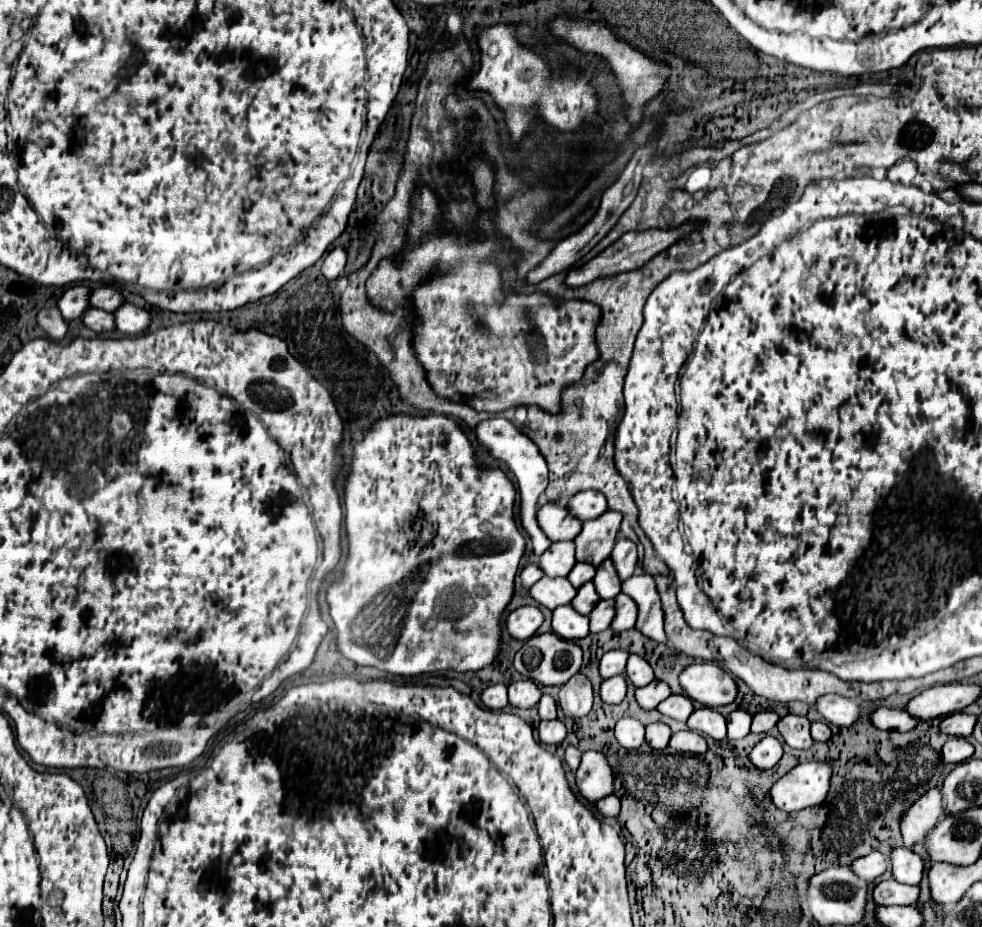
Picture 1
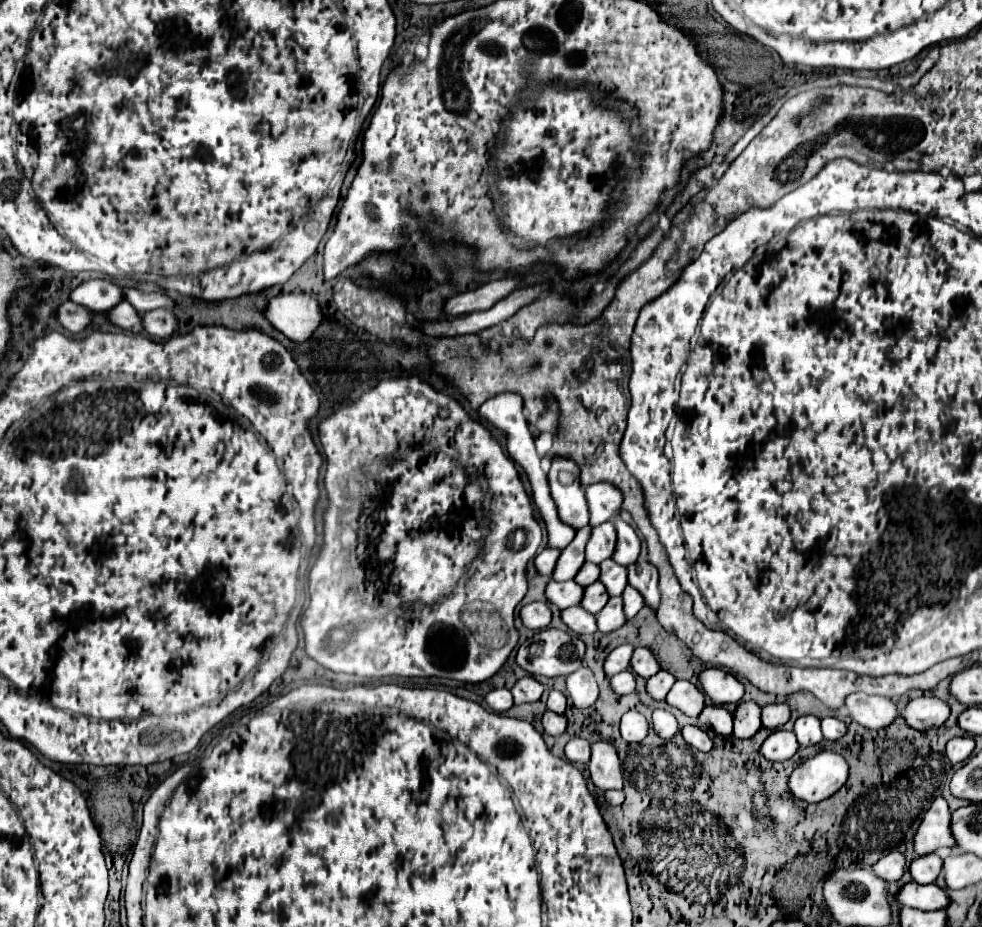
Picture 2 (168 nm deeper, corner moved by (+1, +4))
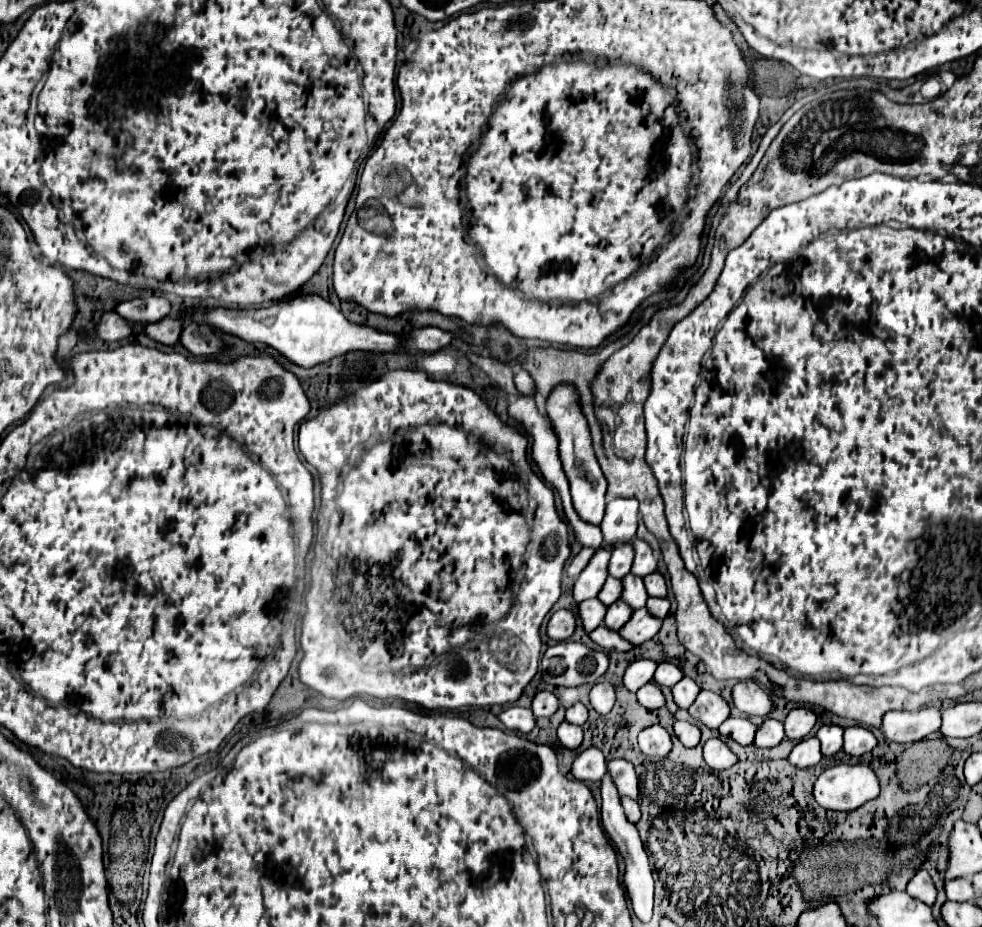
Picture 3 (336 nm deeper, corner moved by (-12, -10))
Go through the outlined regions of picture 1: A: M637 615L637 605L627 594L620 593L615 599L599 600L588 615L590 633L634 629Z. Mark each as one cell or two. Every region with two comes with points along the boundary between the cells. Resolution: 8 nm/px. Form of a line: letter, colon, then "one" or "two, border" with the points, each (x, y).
A: two, border (614, 599), (614, 615), (609, 624), (610, 628)

